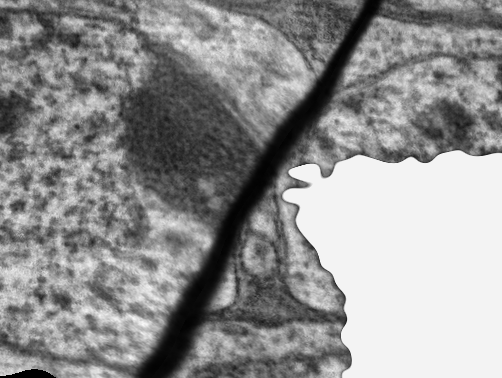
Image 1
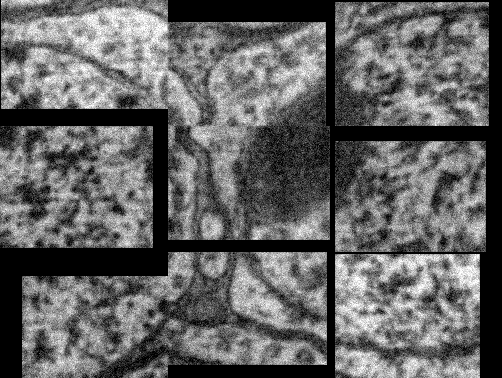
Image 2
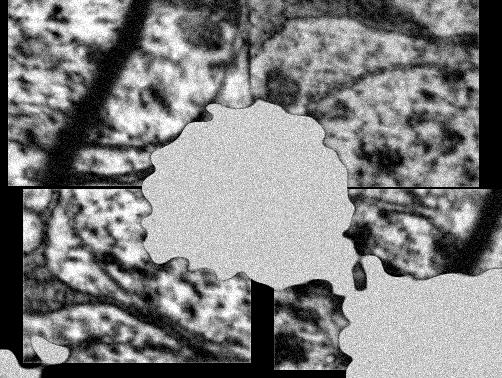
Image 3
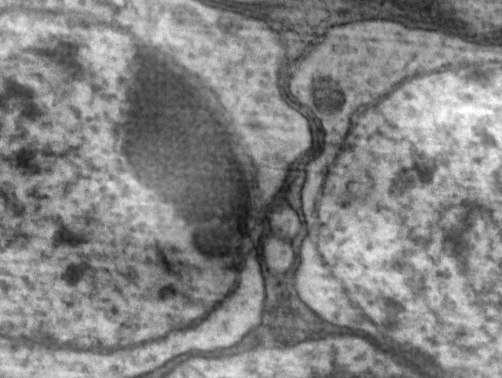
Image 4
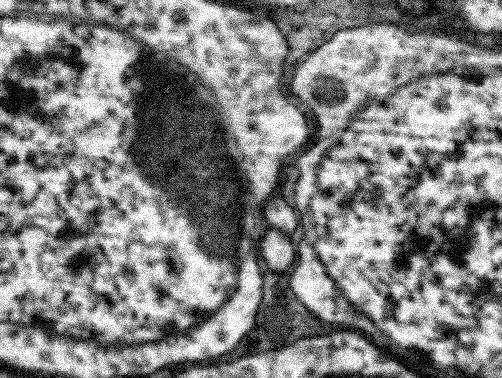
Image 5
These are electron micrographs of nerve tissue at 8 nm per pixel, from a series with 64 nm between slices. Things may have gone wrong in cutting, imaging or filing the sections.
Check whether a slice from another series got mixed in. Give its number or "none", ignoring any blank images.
none

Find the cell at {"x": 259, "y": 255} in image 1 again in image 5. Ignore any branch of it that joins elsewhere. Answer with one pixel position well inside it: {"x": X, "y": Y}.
{"x": 277, "y": 250}

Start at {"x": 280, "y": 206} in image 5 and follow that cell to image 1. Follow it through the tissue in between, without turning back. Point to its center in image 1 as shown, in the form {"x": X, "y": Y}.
{"x": 261, "y": 224}

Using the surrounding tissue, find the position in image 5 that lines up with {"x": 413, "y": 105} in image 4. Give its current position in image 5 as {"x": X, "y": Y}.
{"x": 421, "y": 104}

